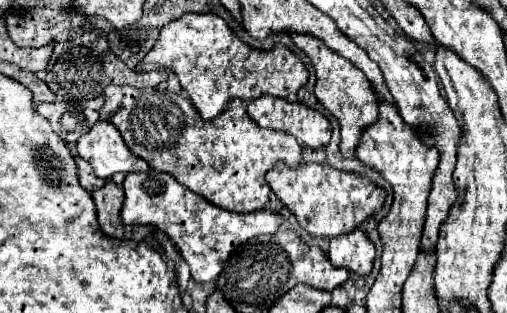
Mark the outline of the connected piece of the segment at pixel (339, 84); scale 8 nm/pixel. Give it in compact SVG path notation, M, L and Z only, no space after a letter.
M290 34L294 44L310 56L314 70L316 70L316 88L314 94L320 100L320 104L338 118L340 122L340 132L342 132L342 142L340 142L340 150L342 156L352 158L360 132L372 124L378 118L378 104L374 98L374 92L368 84L368 78L364 76L364 72L360 72L352 62L340 58L340 54L332 52L322 40L316 40L316 36L300 36L300 34Z

